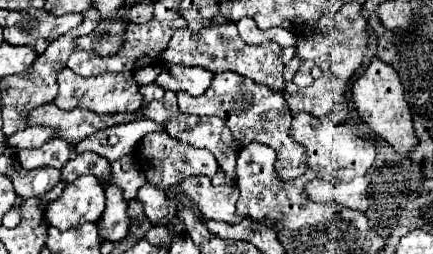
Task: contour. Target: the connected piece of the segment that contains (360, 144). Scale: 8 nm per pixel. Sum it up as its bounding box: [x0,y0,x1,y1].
[291,112,375,182]

